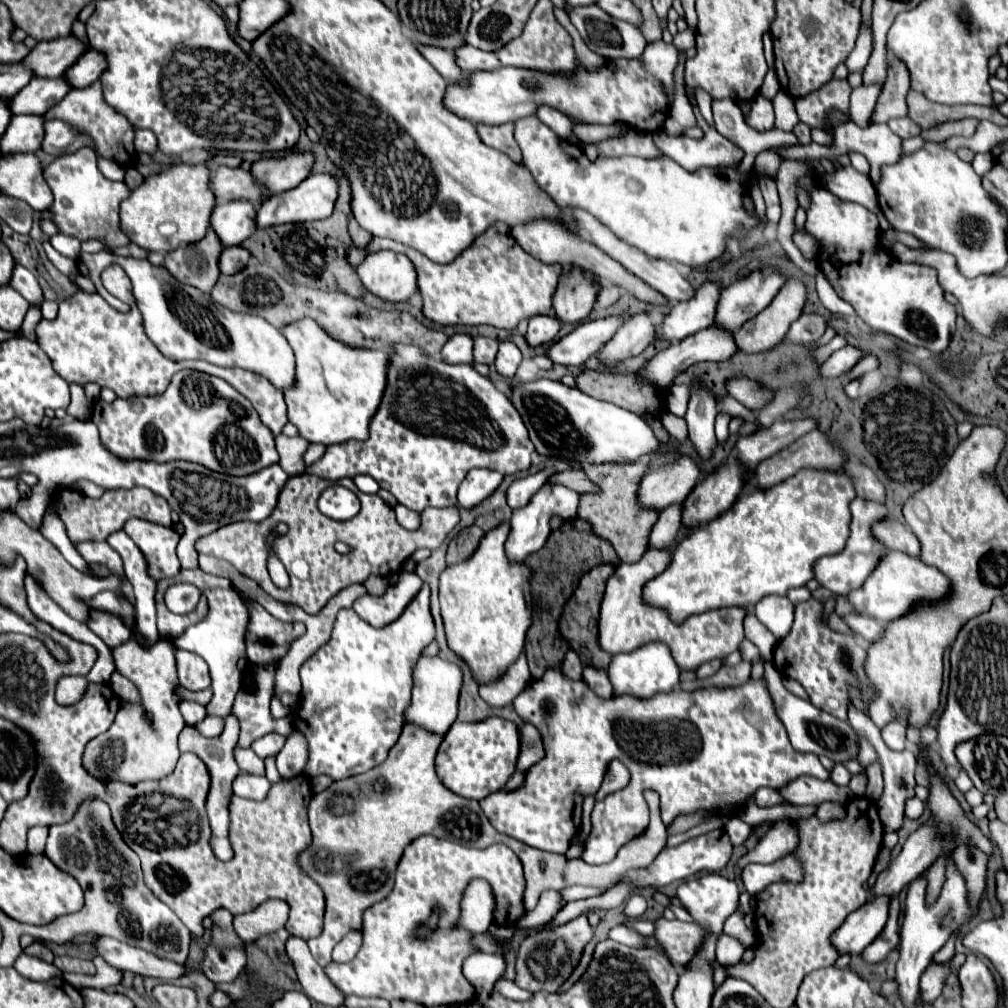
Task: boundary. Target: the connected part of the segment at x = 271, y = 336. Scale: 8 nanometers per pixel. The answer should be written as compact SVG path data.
M108 251L80 253L80 257L76 259L78 271L84 277L90 277L96 285L96 291L118 311L128 311L128 305L110 295L100 281L100 273L112 263L120 265L130 277L134 303L142 315L148 339L158 347L158 351L162 351L164 357L172 361L202 359L218 367L242 367L258 375L264 375L278 389L292 387L294 383L292 349L284 335L276 327L272 327L266 319L260 319L258 315L240 315L228 311L228 307L216 303L208 293L174 279L164 265L152 265L146 259L118 257Z

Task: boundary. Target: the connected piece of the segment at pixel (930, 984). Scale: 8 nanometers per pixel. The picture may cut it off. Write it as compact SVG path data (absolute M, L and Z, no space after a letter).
M932 963L924 971L922 987L920 987L920 999L924 999L924 1003L934 1003L942 995L948 973L950 973L948 965L936 965L936 963Z

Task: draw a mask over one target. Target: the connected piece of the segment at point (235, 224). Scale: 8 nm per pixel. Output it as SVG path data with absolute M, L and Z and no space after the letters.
M250 201L218 203L212 213L212 229L226 247L240 245L256 229L254 205Z

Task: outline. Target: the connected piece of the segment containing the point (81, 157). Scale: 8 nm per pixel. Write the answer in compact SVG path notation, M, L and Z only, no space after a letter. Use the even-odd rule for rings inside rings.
M88 147L72 153L56 157L46 169L44 179L54 193L54 203L50 211L54 213L54 221L60 227L60 233L76 237L80 241L98 239L104 247L122 247L128 245L128 237L120 231L120 203L130 195L130 189L124 183L114 183L104 179L104 175L96 167L96 153Z

